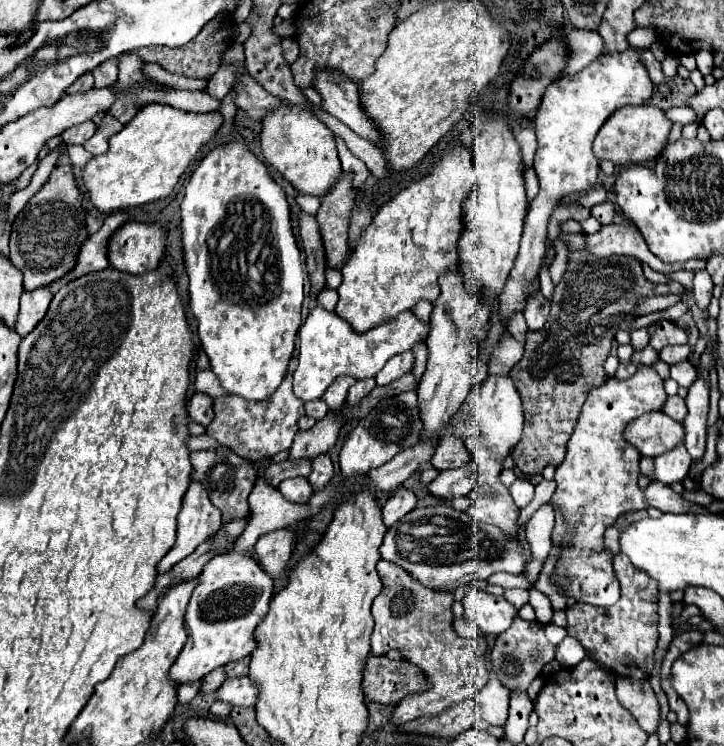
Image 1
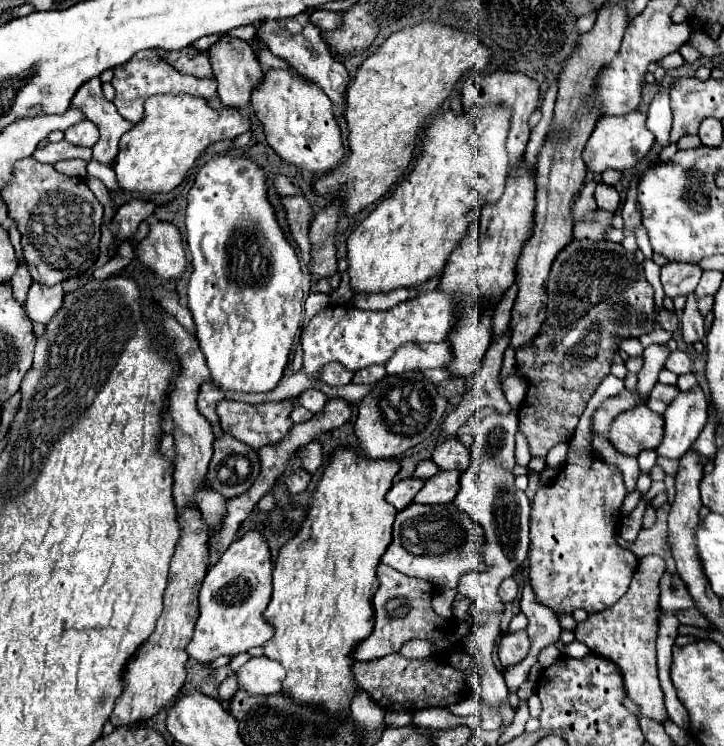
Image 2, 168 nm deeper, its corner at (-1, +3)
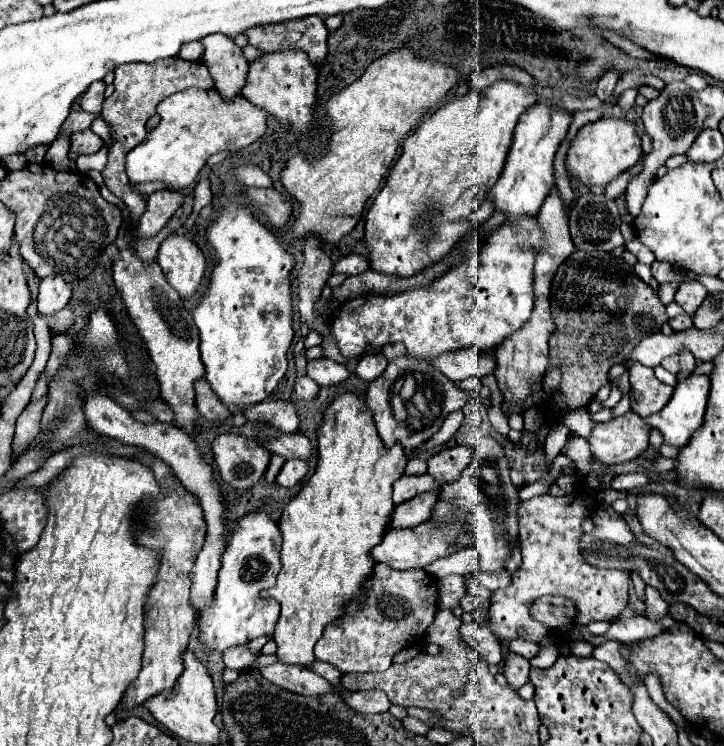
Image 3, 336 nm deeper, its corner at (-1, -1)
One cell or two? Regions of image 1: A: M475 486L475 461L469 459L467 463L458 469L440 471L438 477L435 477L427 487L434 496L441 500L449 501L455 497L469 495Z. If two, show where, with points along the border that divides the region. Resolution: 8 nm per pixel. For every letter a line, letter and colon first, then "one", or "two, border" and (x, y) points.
A: one

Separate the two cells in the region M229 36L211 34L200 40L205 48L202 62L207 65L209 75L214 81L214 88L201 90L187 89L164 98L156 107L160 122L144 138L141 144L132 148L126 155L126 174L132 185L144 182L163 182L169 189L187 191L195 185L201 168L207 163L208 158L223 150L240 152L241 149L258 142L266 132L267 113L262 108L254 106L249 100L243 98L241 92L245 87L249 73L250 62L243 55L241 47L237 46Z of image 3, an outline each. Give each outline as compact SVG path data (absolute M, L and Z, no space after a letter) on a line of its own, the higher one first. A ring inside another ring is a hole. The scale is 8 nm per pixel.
M211 34L200 40L205 48L202 62L207 65L209 75L217 92L226 101L238 99L249 73L250 62L229 36Z
M197 88L187 89L164 98L156 107L156 113L160 116L160 122L144 138L141 144L132 148L126 155L126 174L132 185L144 182L163 182L169 189L187 191L195 185L201 168L207 163L208 158L223 150L240 152L241 149L258 142L266 132L267 113L262 108L254 106L249 100L239 95L238 99L226 101L217 89L201 90Z

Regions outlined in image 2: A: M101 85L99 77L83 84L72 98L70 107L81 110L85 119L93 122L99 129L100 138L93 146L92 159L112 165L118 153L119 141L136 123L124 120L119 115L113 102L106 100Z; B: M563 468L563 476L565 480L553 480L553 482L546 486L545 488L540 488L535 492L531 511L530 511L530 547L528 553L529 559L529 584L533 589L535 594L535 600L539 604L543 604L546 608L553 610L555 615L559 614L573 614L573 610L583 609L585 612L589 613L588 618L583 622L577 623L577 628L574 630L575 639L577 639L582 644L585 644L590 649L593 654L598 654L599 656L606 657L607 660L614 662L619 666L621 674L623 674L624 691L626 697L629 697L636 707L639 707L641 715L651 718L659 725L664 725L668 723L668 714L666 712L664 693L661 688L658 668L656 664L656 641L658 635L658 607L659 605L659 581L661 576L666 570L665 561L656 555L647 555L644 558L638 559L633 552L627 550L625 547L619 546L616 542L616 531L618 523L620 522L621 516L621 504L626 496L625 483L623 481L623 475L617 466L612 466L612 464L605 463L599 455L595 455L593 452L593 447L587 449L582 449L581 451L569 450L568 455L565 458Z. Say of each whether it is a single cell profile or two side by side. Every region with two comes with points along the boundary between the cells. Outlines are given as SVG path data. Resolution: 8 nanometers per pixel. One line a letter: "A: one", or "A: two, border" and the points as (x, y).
A: one
B: two, border (638, 559), (624, 594), (609, 607), (589, 613)

